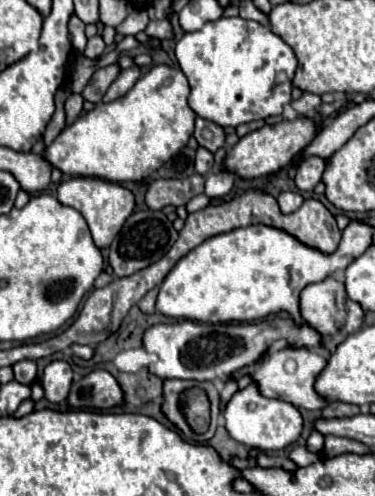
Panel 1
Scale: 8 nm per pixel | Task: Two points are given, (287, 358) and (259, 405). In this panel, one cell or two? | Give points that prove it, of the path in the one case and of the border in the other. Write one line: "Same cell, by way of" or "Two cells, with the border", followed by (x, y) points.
Two cells, with the border (252, 381), (258, 384), (263, 396), (284, 400), (286, 403), (291, 403), (294, 407), (300, 408)

